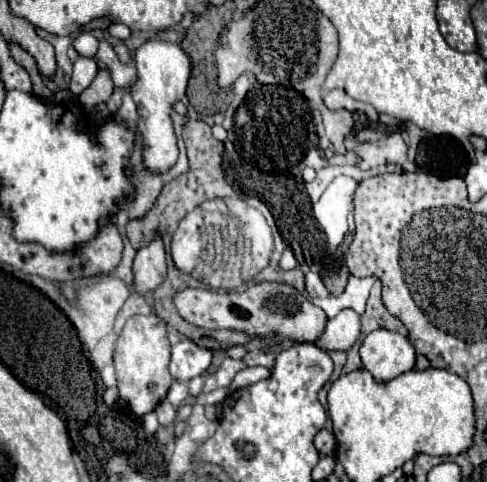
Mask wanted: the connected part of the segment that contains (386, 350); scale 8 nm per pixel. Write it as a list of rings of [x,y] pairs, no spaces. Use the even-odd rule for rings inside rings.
[[[377,329],[363,339],[361,361],[377,381],[389,381],[413,369],[415,349],[401,333]]]

